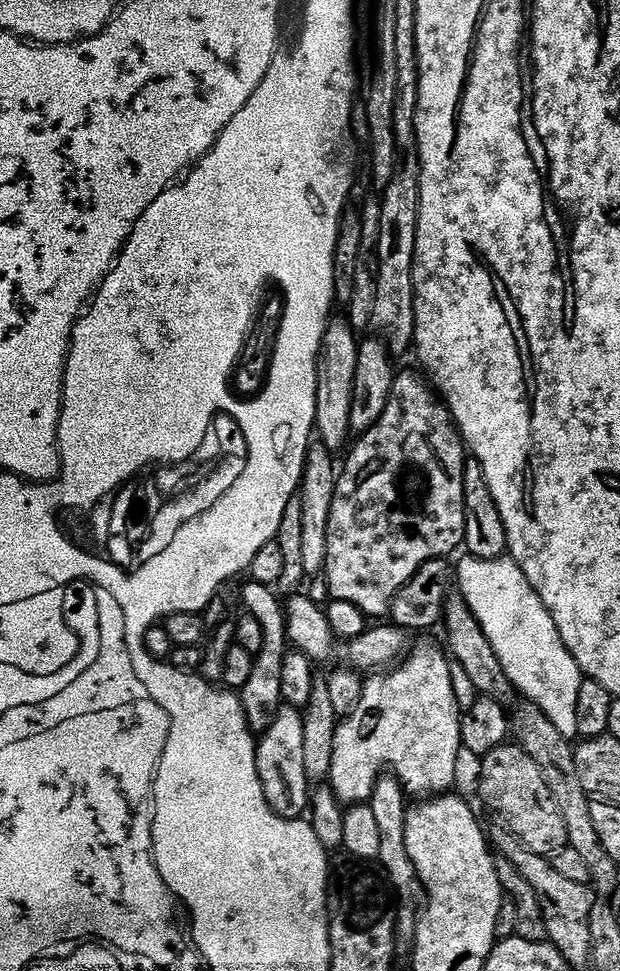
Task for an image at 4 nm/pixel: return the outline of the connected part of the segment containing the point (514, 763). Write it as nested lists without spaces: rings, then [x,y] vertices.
[[[505,742],[499,744],[488,755],[483,757],[480,768],[480,796],[484,804],[492,812],[501,816],[508,831],[516,835],[532,852],[551,854],[560,848],[568,847],[568,835],[566,834],[566,822],[562,822],[562,814],[546,786],[546,778],[542,778],[542,770],[538,770],[534,758],[526,754],[515,743]]]

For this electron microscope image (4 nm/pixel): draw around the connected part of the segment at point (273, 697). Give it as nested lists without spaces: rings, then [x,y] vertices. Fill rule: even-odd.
[[[258,582],[248,583],[242,598],[247,608],[247,613],[256,617],[263,630],[262,650],[256,656],[254,671],[240,697],[244,703],[244,712],[247,714],[248,724],[253,733],[262,734],[274,722],[274,718],[283,707],[282,692],[282,667],[285,654],[288,651],[287,619],[283,603],[279,602],[275,594],[264,584]]]

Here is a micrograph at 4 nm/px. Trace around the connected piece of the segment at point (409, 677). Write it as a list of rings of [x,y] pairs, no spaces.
[[[416,648],[408,661],[405,659],[396,666],[401,668],[393,667],[383,674],[364,680],[364,693],[358,706],[337,723],[334,734],[334,762],[330,762],[328,780],[341,805],[351,806],[371,801],[372,791],[385,769],[394,773],[408,794],[421,792],[421,797],[428,798],[433,794],[447,793],[451,789],[448,787],[456,780],[456,767],[460,764],[460,752],[462,753],[462,713],[451,681],[449,657],[445,649],[440,648]]]

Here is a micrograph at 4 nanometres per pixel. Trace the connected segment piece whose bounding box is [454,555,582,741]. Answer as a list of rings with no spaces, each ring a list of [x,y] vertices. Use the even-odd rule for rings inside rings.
[[[469,555],[463,559],[454,568],[459,595],[464,597],[474,618],[478,618],[486,638],[490,638],[490,646],[498,662],[502,662],[517,691],[527,701],[538,705],[542,714],[554,722],[555,728],[567,740],[575,741],[582,673],[576,659],[566,650],[554,626],[554,618],[544,608],[544,603],[515,560],[478,560]]]

